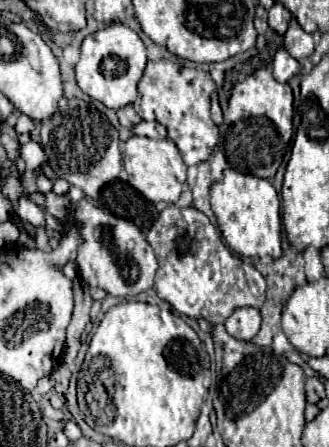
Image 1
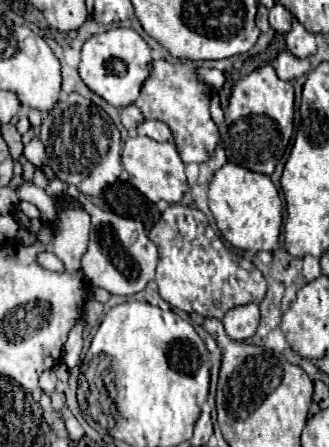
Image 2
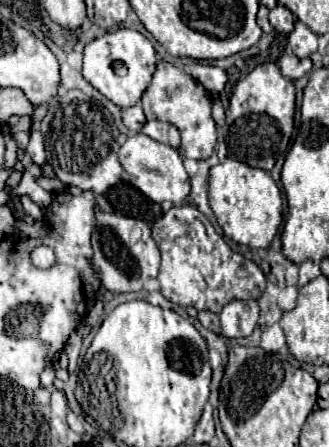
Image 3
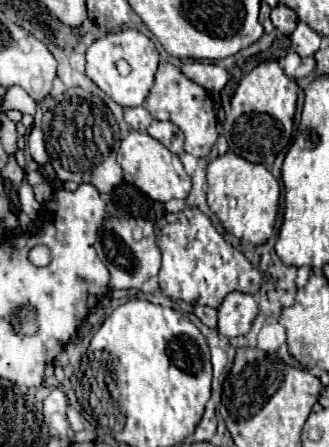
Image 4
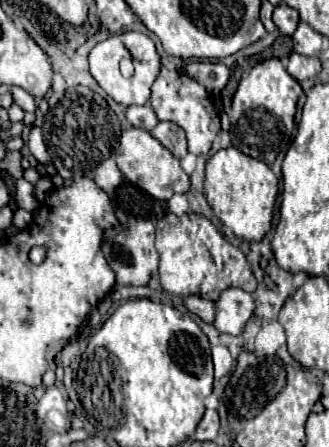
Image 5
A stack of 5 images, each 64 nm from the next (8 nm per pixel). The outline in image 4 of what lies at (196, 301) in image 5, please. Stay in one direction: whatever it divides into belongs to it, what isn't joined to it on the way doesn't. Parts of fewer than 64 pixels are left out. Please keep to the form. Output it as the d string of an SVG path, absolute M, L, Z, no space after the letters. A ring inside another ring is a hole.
M194 306L194 314L202 320L202 324L206 324L208 328L216 328L218 324L218 314L214 308L210 306Z

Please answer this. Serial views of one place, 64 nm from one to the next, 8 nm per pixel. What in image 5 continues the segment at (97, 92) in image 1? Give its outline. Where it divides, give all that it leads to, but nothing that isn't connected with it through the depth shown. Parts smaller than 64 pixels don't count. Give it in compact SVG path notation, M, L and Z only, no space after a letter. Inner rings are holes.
M124 32L124 34L114 34L108 40L98 42L90 54L88 54L88 62L90 62L90 74L94 76L94 80L100 84L100 88L114 98L118 104L122 106L132 106L132 104L146 104L150 100L150 86L154 84L158 70L160 70L160 56L156 52L154 42L142 34L142 32ZM130 56L134 62L134 76L132 78L124 78L118 70L118 62L120 58Z

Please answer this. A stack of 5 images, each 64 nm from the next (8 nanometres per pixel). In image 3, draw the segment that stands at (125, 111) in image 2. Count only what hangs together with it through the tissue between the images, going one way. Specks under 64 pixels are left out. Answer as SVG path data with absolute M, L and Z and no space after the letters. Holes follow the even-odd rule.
M142 108L124 110L124 112L122 112L122 122L124 122L124 126L126 126L130 132L140 130L140 126L144 124L144 112L142 112Z

